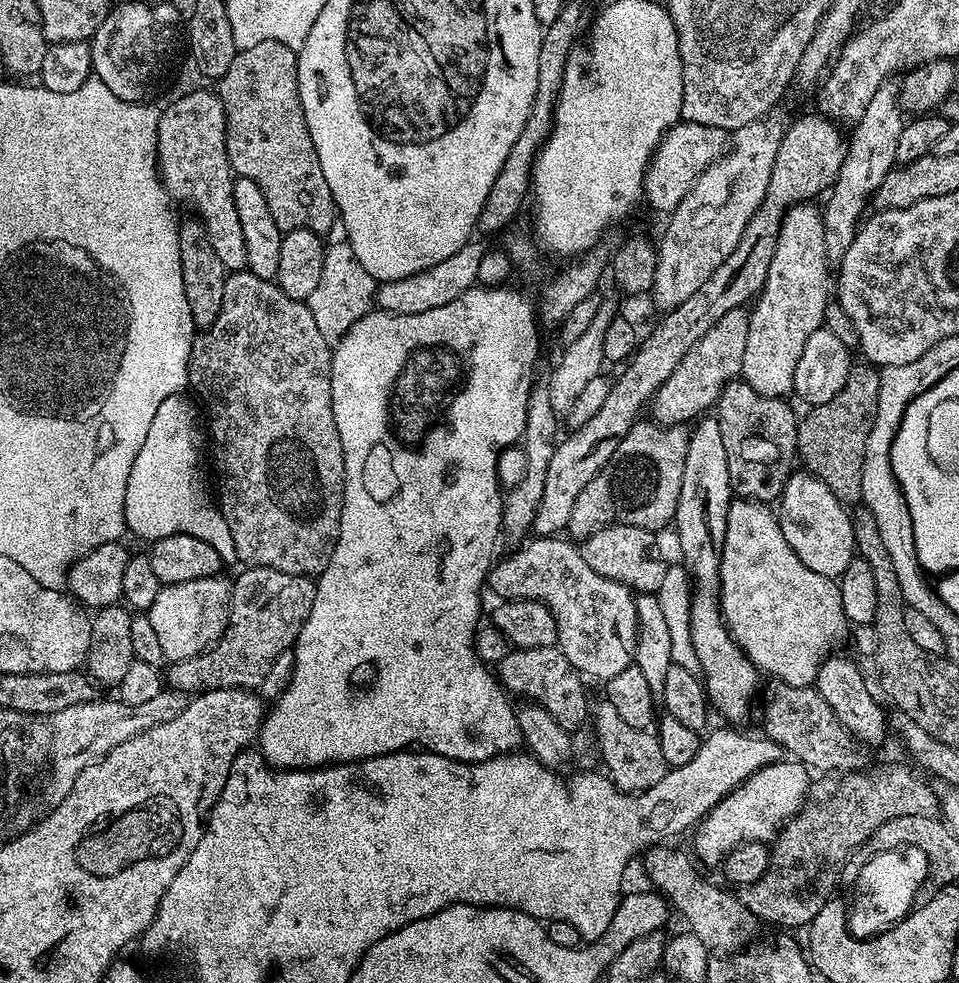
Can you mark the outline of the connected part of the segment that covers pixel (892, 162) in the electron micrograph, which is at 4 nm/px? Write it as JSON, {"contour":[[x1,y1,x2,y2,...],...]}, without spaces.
{"contour":[[889,78,882,86,878,86,874,98,870,98,866,106,866,114,862,114,862,118,851,129,852,136,850,132,846,140,848,153,835,184,823,201,825,204,822,204,829,261,840,261,846,250,850,250,850,242,854,242,857,227,865,215,864,207,870,204,882,178,886,178,886,174,897,167,894,150,898,146,898,134,902,134,905,123,906,116,900,107,899,83]]}

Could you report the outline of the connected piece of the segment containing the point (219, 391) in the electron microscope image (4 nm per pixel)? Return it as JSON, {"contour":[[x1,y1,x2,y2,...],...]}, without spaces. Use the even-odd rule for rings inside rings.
{"contour":[[247,270,239,272,228,272,226,278,226,287,222,293,222,310,218,310,218,318,214,318,214,322,208,328,203,329,199,333,198,338,193,339,192,349,190,350,190,358,188,359,188,383,191,391,196,391,200,395,199,403,206,409,206,428,210,433,210,456,216,459,216,484,214,480,214,492,218,497,218,507,220,513,226,518,226,526,230,526,230,534,234,537,234,550,236,551,237,561,243,562,245,565,254,568,273,568,274,570,282,570,286,574,298,574,299,576,311,576,318,578,326,570,326,566,330,562,330,558,336,549,336,543,340,537,340,511,344,505,344,455,342,454,342,438,338,438,338,426,334,422,334,410,332,409,332,350,333,345,322,336,318,330,314,317,307,308,305,301,290,298,290,294,286,294,279,284,271,280,263,280,258,278,258,274]]}

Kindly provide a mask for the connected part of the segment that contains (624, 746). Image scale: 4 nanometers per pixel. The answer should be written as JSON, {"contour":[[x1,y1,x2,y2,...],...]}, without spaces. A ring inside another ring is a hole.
{"contour":[[607,698,595,705,590,716,590,728,596,731,596,748,600,751,600,760,605,764,606,775,616,787,624,792,645,792,650,786,662,782,669,766,666,758,662,758,662,749,658,747,655,731,646,728,629,726,623,718,610,706]]}

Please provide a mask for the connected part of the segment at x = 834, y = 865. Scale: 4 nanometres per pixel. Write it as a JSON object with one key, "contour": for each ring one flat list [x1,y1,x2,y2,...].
{"contour":[[896,764,893,768,880,768,873,776,867,776,867,771,857,770,847,774,824,774,820,781,811,785,796,818,784,827,784,831,776,837,770,848,770,863,762,878,753,884,743,885,738,895,749,910,756,915,756,919,765,925,777,924,780,930,807,929,812,920,826,906,828,900,833,899,836,883,848,864,855,848,875,837,876,831,893,818,903,816,940,816,941,799,937,789,931,788,925,777,915,767,907,768,904,764]]}

